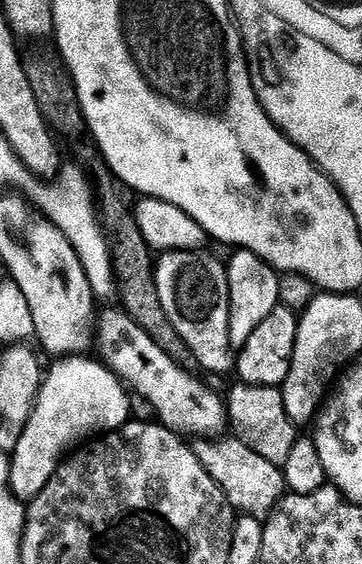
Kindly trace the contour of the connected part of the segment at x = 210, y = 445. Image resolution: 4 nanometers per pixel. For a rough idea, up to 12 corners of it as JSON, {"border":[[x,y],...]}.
{"border":[[197,438],[198,461],[233,512],[261,521],[283,470],[238,438]]}

